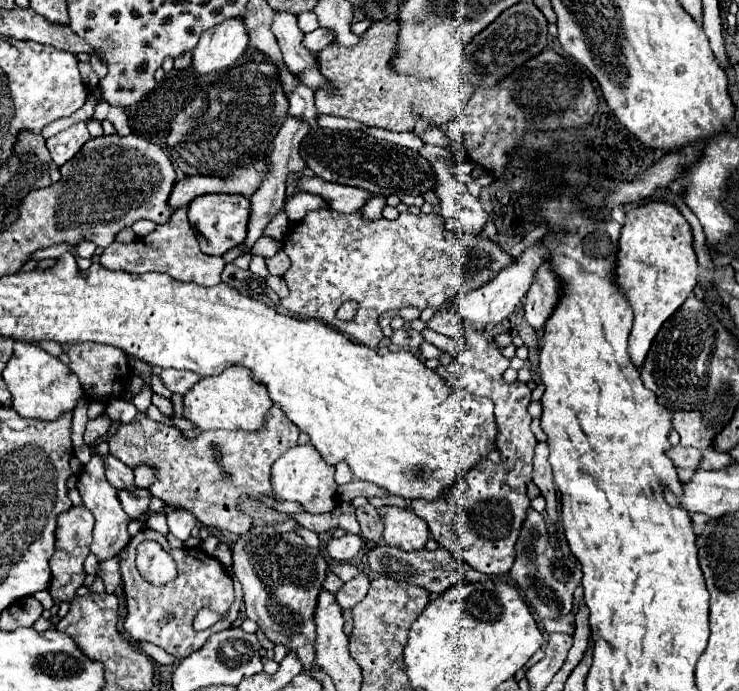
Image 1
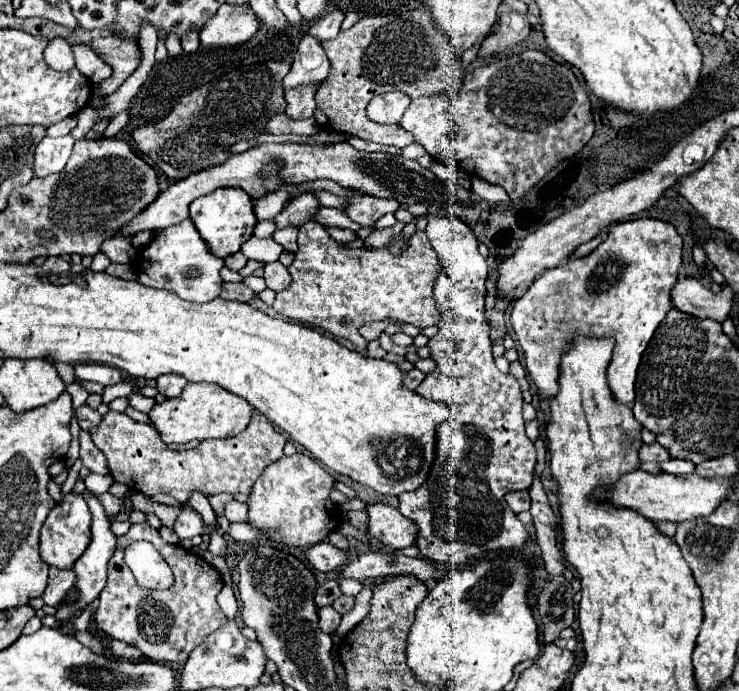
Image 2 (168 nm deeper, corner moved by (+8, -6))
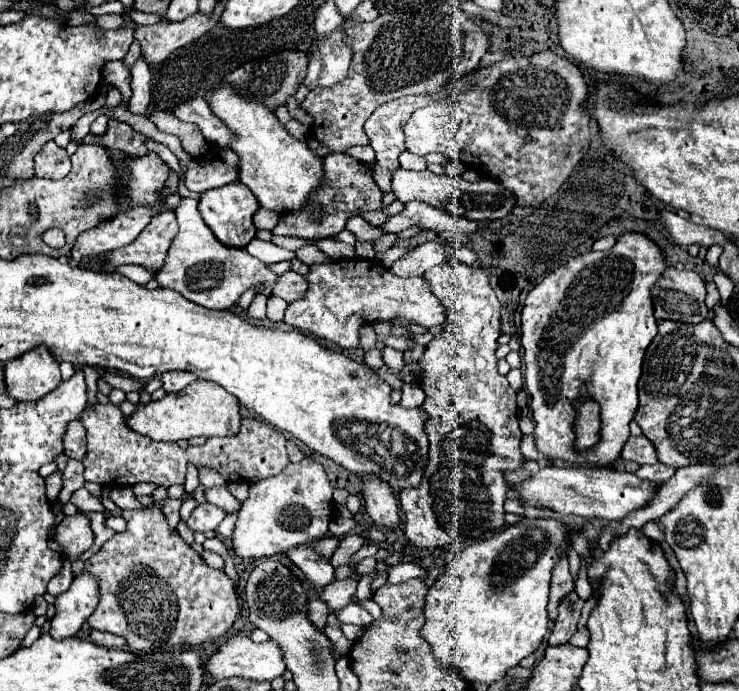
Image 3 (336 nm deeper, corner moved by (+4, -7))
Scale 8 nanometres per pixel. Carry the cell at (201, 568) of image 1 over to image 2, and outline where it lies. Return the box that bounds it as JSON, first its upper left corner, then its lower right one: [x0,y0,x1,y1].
[95,522,227,664]

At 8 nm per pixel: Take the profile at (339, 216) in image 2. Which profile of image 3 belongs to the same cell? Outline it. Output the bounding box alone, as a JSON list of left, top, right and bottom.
[347,215,383,241]

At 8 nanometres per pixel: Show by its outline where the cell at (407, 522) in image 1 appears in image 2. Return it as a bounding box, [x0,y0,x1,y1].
[367,504,415,550]

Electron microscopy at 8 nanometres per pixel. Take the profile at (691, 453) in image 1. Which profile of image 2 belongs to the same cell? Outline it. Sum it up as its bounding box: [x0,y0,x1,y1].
[639,442,669,462]

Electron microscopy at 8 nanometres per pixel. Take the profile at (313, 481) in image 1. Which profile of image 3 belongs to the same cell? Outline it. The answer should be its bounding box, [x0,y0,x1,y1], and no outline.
[233,457,335,559]

